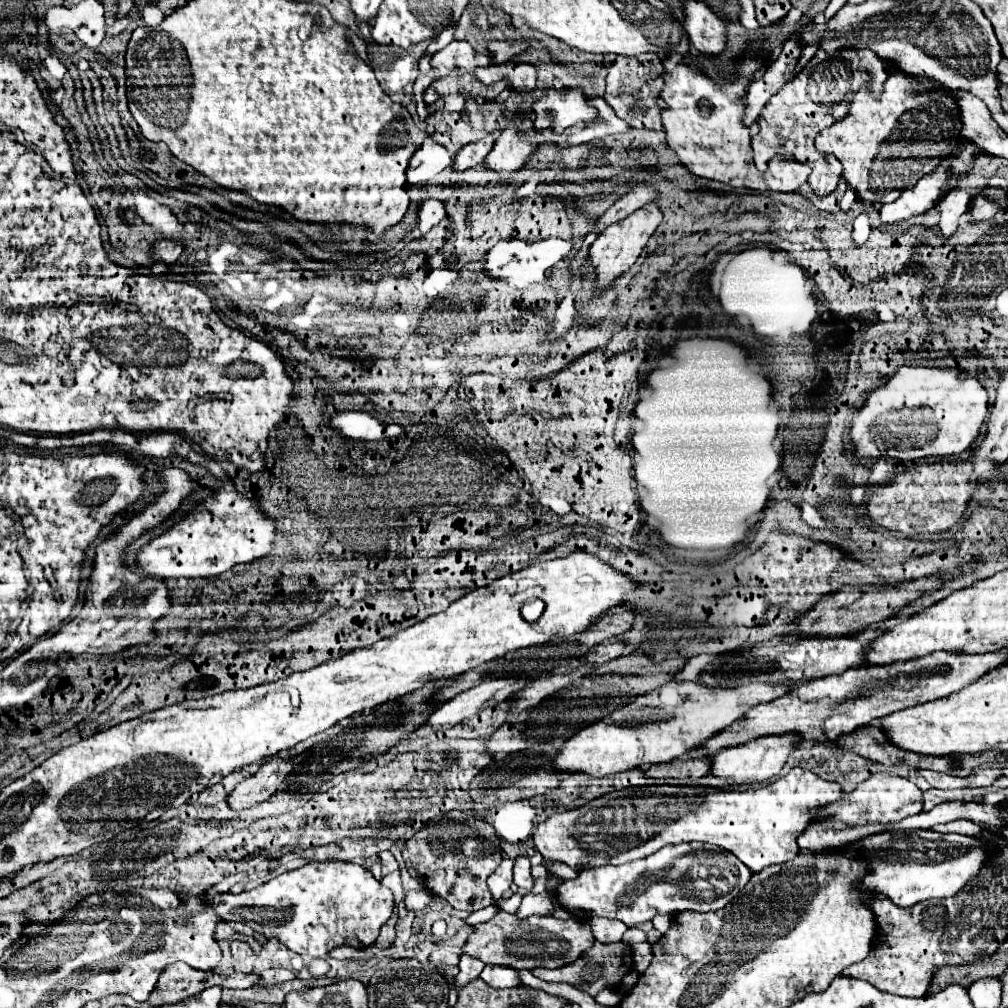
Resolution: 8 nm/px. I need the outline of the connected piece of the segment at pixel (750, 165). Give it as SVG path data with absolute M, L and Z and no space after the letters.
M746 56L746 58L736 58L732 60L732 74L728 80L732 82L714 82L698 62L684 62L682 66L676 68L666 68L664 70L664 88L662 88L662 100L668 104L668 108L662 112L662 124L666 138L670 138L670 148L676 150L680 162L688 166L688 170L696 176L702 178L712 178L730 184L732 188L752 188L752 190L798 190L810 176L810 168L794 158L782 158L782 154L776 154L768 162L768 170L762 174L758 172L754 164L754 154L752 154L752 136L750 128L744 124L744 112L746 104L742 102L742 94L746 94L750 82L758 72L766 72L770 66L770 58L766 56Z

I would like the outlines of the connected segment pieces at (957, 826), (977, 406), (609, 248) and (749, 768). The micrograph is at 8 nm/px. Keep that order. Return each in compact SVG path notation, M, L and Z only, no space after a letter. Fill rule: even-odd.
M958 818L954 822L948 824L940 824L934 828L936 832L956 832L956 834L968 834L968 836L978 836L984 832L982 826L978 826L976 822L968 820L968 818Z
M900 366L888 384L874 390L856 414L850 426L850 440L854 440L856 456L860 458L896 458L896 460L918 460L926 456L954 456L964 452L980 434L980 428L990 414L988 392L980 378L960 368L920 368ZM928 406L930 414L918 414L920 408Z
M646 204L644 208L638 208L636 212L632 212L630 216L626 216L620 222L610 224L598 238L596 242L590 246L590 260L596 266L596 276L600 286L608 286L612 284L612 280L620 274L624 274L640 256L642 248L646 246L648 238L654 234L654 230L660 226L662 222L662 210L658 208L658 204Z
M786 732L786 734L770 734L762 738L754 738L752 742L746 742L742 746L730 746L726 750L720 750L712 756L712 774L726 780L726 784L758 784L768 782L768 778L774 778L782 772L790 752L794 752L802 742L802 734Z

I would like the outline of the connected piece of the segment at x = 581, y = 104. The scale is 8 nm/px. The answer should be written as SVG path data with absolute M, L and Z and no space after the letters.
M580 88L548 90L532 104L532 110L536 114L534 126L538 130L554 128L556 132L562 132L578 122L596 120L596 108L586 104L586 96Z

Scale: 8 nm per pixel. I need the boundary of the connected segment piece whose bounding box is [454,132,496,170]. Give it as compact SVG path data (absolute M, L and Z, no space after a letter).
M494 132L492 134L488 134L484 140L480 140L480 142L470 142L470 144L466 144L460 152L458 152L458 156L456 156L456 160L454 160L454 168L456 170L464 170L464 168L472 168L472 166L478 166L478 164L482 164L484 162L484 158L486 158L486 154L492 150L492 146L494 146Z

